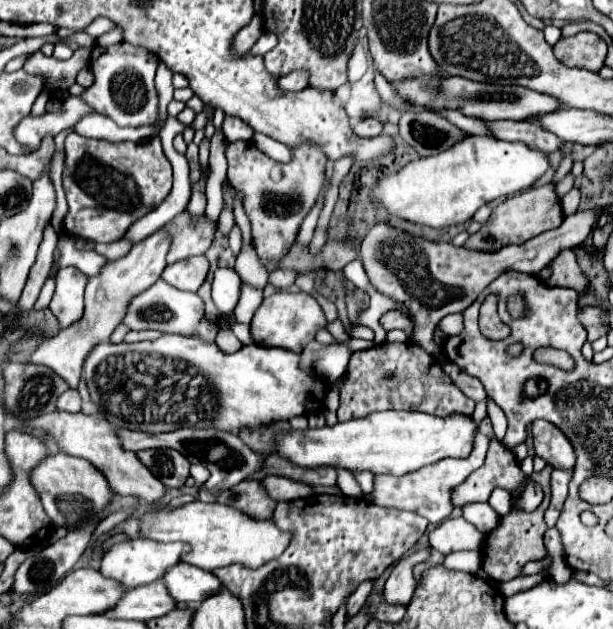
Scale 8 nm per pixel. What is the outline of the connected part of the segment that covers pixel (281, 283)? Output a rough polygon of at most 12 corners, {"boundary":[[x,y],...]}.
{"boundary":[[286,269],[268,273],[268,283],[276,289],[294,285],[296,273]]}

